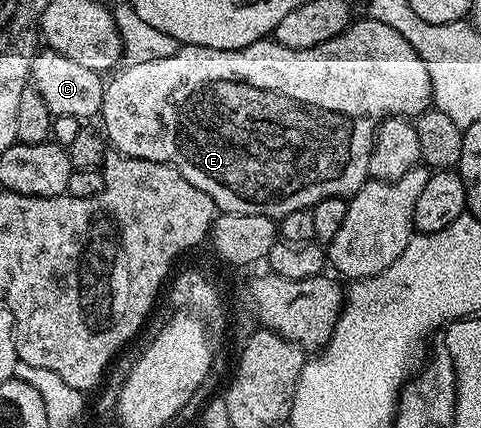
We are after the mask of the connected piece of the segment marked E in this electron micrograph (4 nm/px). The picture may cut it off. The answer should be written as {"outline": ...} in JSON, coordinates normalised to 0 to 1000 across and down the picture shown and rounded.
{"outline":[[[755,37],[753,44],[730,49],[719,72],[699,82],[690,93],[682,93],[663,107],[651,107],[638,117],[609,117],[607,112],[590,112],[580,98],[568,93],[547,93],[543,98],[526,98],[520,107],[509,107],[503,117],[451,117],[449,112],[424,112],[422,107],[372,105],[368,121],[358,131],[347,131],[333,140],[312,140],[306,147],[268,147],[256,152],[252,161],[235,175],[237,185],[222,189],[212,206],[212,255],[208,259],[208,278],[212,276],[210,301],[216,306],[218,320],[225,325],[227,339],[235,343],[247,360],[262,360],[270,369],[297,369],[299,374],[316,374],[318,379],[349,379],[356,388],[368,393],[374,411],[383,411],[383,421],[391,421],[391,430],[407,430],[407,439],[416,439],[416,449],[424,449],[445,472],[447,484],[466,500],[530,500],[532,505],[557,505],[572,514],[584,514],[599,505],[603,495],[617,491],[642,491],[655,481],[665,467],[682,467],[684,463],[717,463],[744,451],[744,442],[755,435],[769,416],[765,402],[765,383],[769,367],[778,353],[778,325],[786,318],[786,292],[802,276],[848,276],[867,278],[871,266],[886,264],[896,255],[898,231],[902,227],[902,208],[894,194],[890,164],[881,150],[881,140],[873,140],[873,131],[857,112],[857,103],[848,103],[848,93],[840,93],[840,84],[832,84],[832,75],[823,75],[823,65],[815,65],[807,56],[790,56],[790,47]]]}

